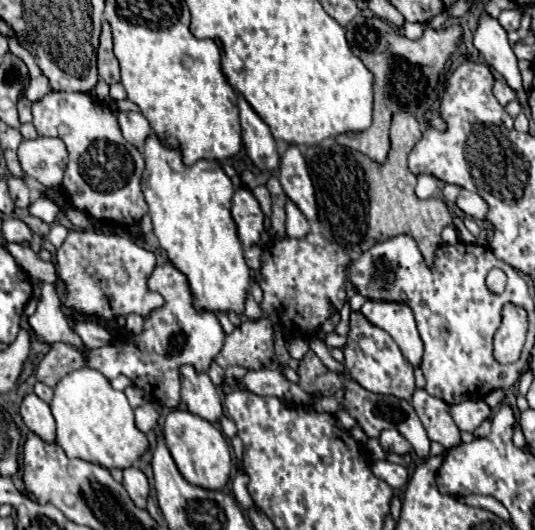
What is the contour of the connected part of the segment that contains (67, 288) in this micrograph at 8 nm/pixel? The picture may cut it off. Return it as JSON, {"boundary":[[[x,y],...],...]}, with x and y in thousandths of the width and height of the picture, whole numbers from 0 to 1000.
{"boundary":[[[131,434],[120,460],[105,472],[101,498],[116,574],[138,592],[183,596],[191,608],[209,608],[239,592],[277,600],[292,581],[307,577],[307,562],[277,543],[277,525],[292,506],[292,483],[254,460],[250,449],[176,434]]]}

